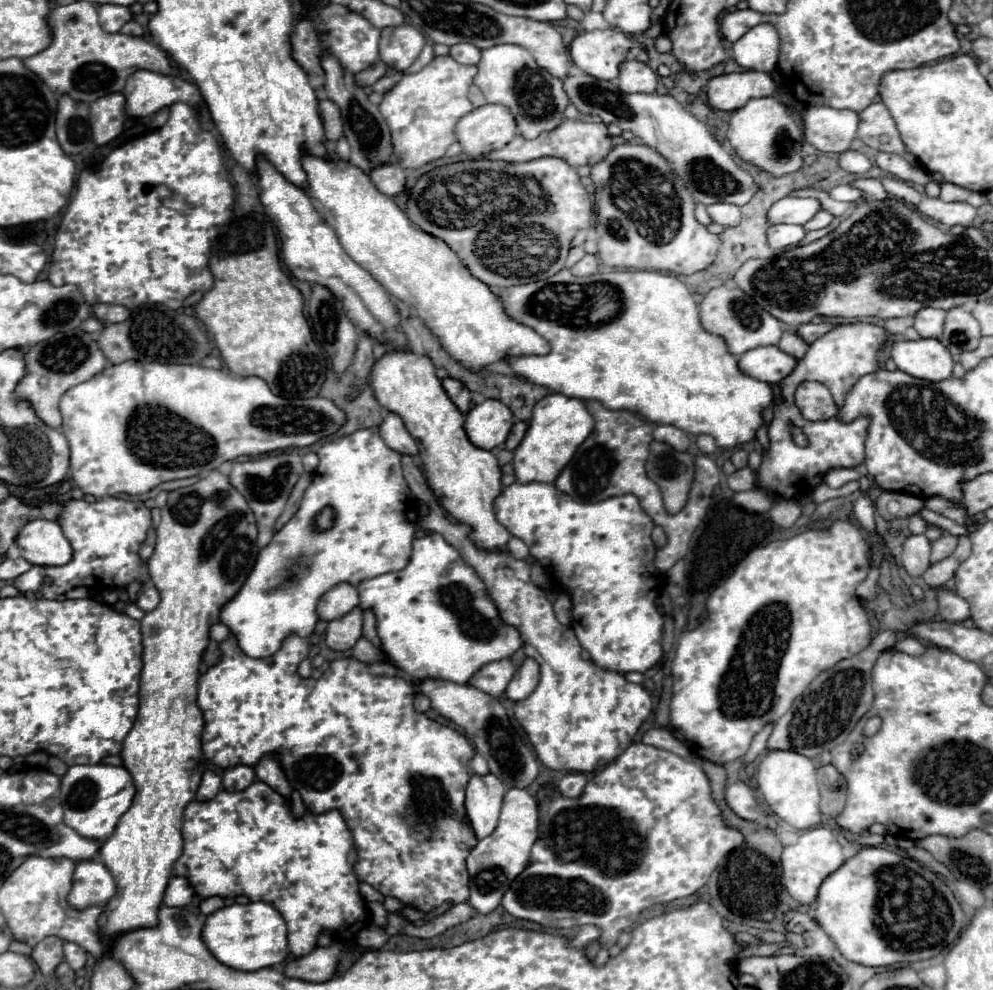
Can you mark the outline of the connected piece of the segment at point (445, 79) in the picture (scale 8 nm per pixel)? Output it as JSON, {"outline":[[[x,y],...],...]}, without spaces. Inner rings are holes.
{"outline":[[[436,56],[420,72],[402,74],[398,84],[384,94],[384,100],[380,102],[378,108],[386,122],[390,124],[390,132],[394,136],[394,152],[402,156],[402,160],[398,160],[400,166],[420,168],[432,160],[446,156],[448,146],[456,140],[454,136],[456,122],[464,114],[486,104],[486,98],[482,96],[480,88],[472,86],[476,74],[478,74],[476,66],[458,64],[452,56]]]}

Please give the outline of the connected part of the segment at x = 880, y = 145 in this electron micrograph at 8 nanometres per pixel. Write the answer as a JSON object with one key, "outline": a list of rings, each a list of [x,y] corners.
{"outline":[[[882,102],[870,104],[858,116],[860,116],[858,138],[864,144],[874,148],[876,152],[892,152],[906,156],[906,146],[900,138],[896,122]]]}

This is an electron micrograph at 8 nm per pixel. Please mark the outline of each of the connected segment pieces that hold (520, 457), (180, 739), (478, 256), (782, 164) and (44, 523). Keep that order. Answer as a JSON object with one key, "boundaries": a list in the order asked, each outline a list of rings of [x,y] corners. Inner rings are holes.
{"boundaries":[[[[548,394],[534,406],[534,414],[528,426],[528,432],[520,446],[514,450],[514,472],[520,484],[528,482],[546,482],[554,484],[564,466],[572,460],[574,452],[592,432],[594,420],[588,414],[586,406],[578,398],[568,398],[564,394]]],[[[218,470],[210,472],[206,478],[198,480],[196,484],[192,486],[186,486],[186,488],[178,488],[174,492],[168,494],[168,504],[162,508],[162,520],[156,528],[156,548],[154,548],[154,554],[152,554],[152,572],[150,574],[150,580],[152,584],[158,588],[160,592],[160,604],[150,610],[142,620],[142,644],[144,644],[144,652],[142,652],[142,660],[144,660],[144,668],[142,668],[142,674],[140,674],[140,708],[138,708],[138,716],[136,716],[136,722],[132,726],[132,730],[128,732],[126,740],[124,740],[124,748],[122,748],[122,760],[124,760],[124,768],[132,774],[134,778],[134,786],[136,786],[136,796],[132,800],[132,806],[130,810],[120,818],[120,822],[116,824],[114,828],[114,834],[102,844],[100,848],[100,858],[102,862],[106,864],[106,868],[112,872],[114,880],[116,880],[116,886],[118,886],[118,892],[114,894],[114,898],[106,904],[102,916],[100,916],[100,934],[104,938],[114,938],[122,932],[128,932],[128,930],[134,930],[134,928],[148,928],[148,926],[154,926],[156,924],[156,914],[162,906],[162,896],[164,896],[164,890],[166,890],[166,884],[170,880],[170,874],[172,874],[172,864],[174,860],[178,860],[178,856],[182,854],[182,812],[186,808],[188,802],[194,800],[196,796],[196,788],[198,788],[198,780],[204,772],[204,754],[202,754],[202,730],[204,730],[204,716],[202,716],[202,710],[198,708],[196,704],[196,696],[198,696],[198,676],[200,676],[200,662],[202,662],[202,654],[208,646],[208,640],[210,640],[210,628],[214,624],[220,622],[220,612],[222,608],[240,592],[240,588],[244,586],[248,574],[252,572],[254,568],[254,562],[256,562],[256,556],[258,556],[258,546],[256,546],[256,538],[258,538],[258,526],[256,526],[256,520],[254,520],[254,514],[250,512],[250,506],[246,504],[244,496],[228,482],[228,478],[224,474],[220,474]]],[[[550,156],[520,164],[480,158],[434,168],[410,190],[406,214],[420,230],[450,244],[470,272],[492,288],[510,288],[554,276],[564,268],[578,230],[592,226],[594,220],[592,200],[580,184],[576,168]]],[[[756,98],[750,100],[746,106],[732,112],[728,122],[726,140],[736,150],[738,158],[744,162],[772,174],[772,176],[786,176],[798,172],[804,164],[804,126],[800,118],[794,118],[784,104],[776,98]]],[[[32,520],[26,524],[18,534],[16,546],[32,566],[64,566],[74,556],[60,524],[52,520]]]]}

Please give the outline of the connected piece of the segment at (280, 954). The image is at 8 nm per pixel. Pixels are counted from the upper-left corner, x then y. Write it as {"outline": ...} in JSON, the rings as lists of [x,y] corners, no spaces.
{"outline":[[[266,902],[230,904],[206,918],[202,940],[208,950],[228,968],[240,972],[256,972],[268,966],[278,966],[288,956],[288,932],[282,914]]]}

